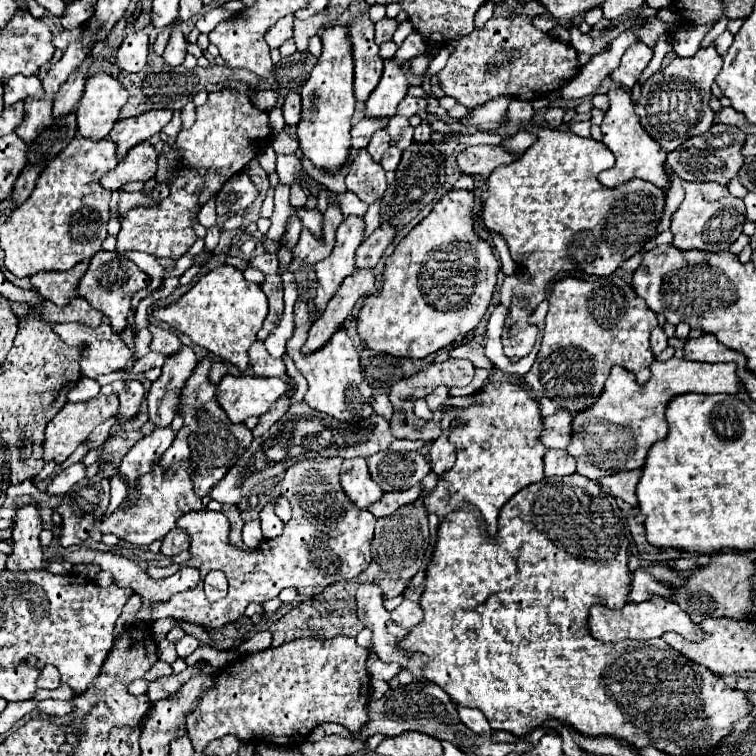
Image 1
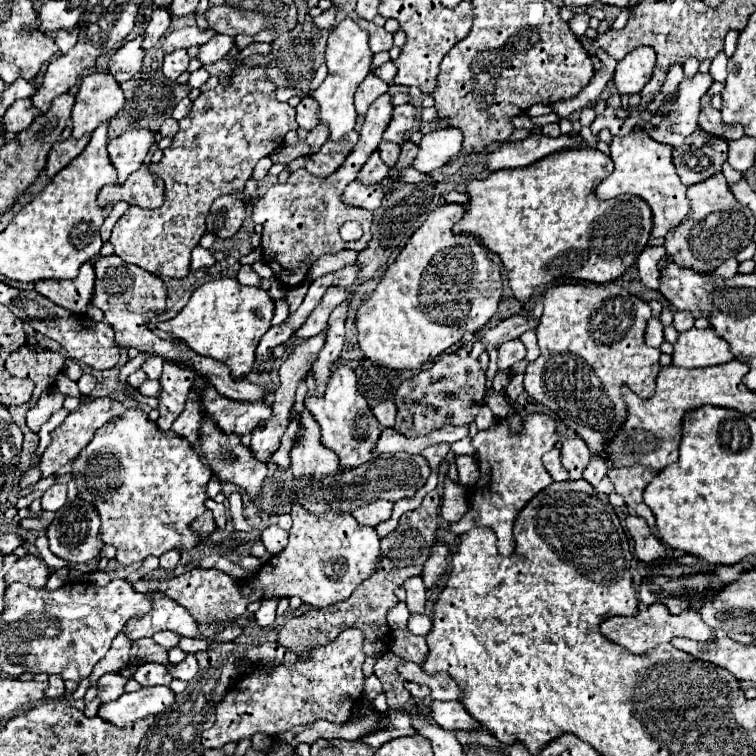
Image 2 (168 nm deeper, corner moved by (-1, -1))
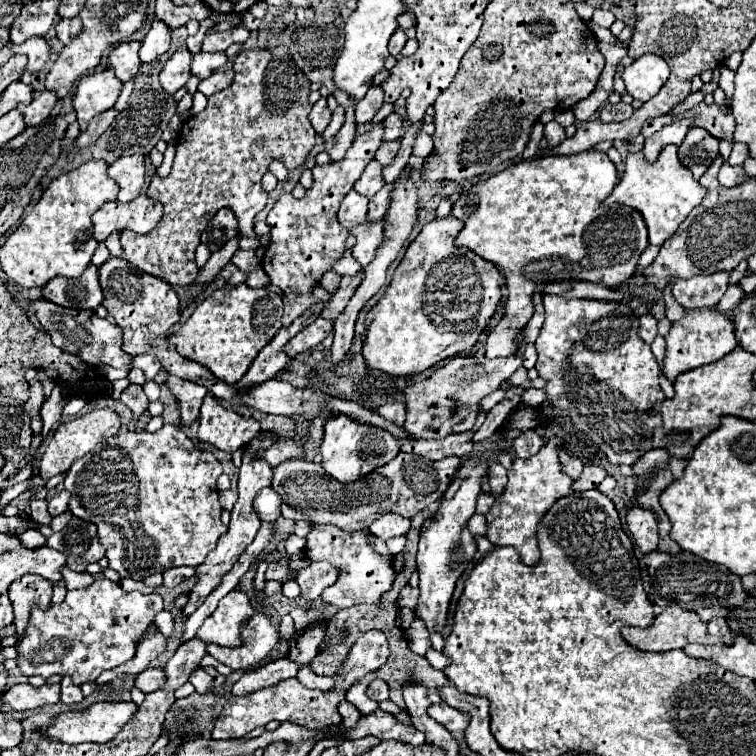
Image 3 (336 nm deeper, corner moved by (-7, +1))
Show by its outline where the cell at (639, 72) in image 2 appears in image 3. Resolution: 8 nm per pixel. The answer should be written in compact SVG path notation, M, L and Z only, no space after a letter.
M642 54L628 68L624 68L622 74L626 92L640 102L650 100L662 88L668 76L670 76L670 68L656 54Z

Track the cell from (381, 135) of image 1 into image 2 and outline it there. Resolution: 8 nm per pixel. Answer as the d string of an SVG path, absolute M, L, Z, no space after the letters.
M374 152L368 160L366 160L366 164L362 166L362 170L358 172L358 182L362 182L362 184L366 184L366 186L370 186L370 184L378 184L378 182L382 182L386 176L388 176L388 166L380 160L380 154L378 152Z

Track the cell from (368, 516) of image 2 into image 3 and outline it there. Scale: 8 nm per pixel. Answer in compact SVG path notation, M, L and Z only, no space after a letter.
M384 514L382 518L378 518L376 522L372 522L370 532L382 540L390 538L390 536L400 536L406 534L410 528L410 520L402 518L400 514Z

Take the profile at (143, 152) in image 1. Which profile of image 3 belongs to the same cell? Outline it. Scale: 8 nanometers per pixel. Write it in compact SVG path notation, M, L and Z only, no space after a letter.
M140 194L138 198L134 198L134 202L126 202L126 206L122 206L122 202L118 200L104 202L92 216L94 238L106 240L112 232L124 228L148 234L160 220L160 216L162 206L158 206L158 202L154 202L148 194Z

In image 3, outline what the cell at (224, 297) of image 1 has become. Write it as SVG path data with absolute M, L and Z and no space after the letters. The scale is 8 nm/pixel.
M226 284L196 306L180 330L170 334L170 342L182 356L200 362L216 378L236 384L242 380L258 352L282 328L282 314L284 302L276 292L268 288L254 290L248 284Z

